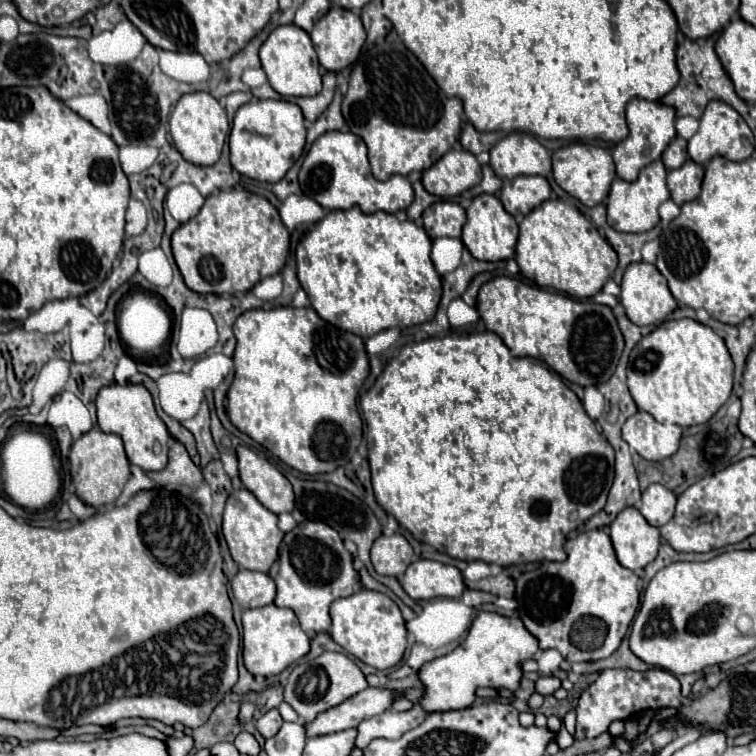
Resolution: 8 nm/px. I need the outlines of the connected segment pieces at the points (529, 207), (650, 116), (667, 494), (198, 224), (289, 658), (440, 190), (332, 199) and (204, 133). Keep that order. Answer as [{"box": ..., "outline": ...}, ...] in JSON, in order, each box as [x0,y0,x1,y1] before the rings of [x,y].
[{"box":[500,176,550,222],"outline":[[[516,176],[512,180],[504,180],[500,200],[518,222],[532,212],[538,204],[548,200],[550,186],[542,176]]]},{"box":[614,98,676,182],"outline":[[[632,98],[626,106],[626,122],[630,128],[630,134],[626,140],[618,142],[614,148],[614,164],[616,164],[616,174],[618,178],[626,180],[626,182],[634,182],[638,178],[638,172],[658,160],[664,152],[664,148],[670,144],[670,140],[676,138],[676,112],[674,108],[660,104],[660,102],[652,102],[652,100],[644,100],[644,98]]]},{"box":[640,484,676,526],"outline":[[[650,484],[642,492],[642,506],[640,512],[648,520],[650,526],[664,526],[674,516],[676,494],[662,484]]]},{"box":[172,190,290,294],"outline":[[[216,190],[196,218],[172,234],[172,254],[190,290],[200,294],[250,292],[266,276],[280,274],[290,248],[290,234],[278,210],[246,190]]]},{"box":[242,604,310,676],"outline":[[[268,604],[242,614],[242,658],[244,666],[254,676],[274,676],[286,670],[290,664],[306,656],[310,650],[310,638],[298,624],[296,614],[290,608],[278,608]]]},{"box":[422,150,482,198],"outline":[[[450,150],[442,160],[422,172],[424,188],[440,198],[458,196],[482,180],[482,170],[474,154],[466,150]]]},{"box":[298,132,414,214],"outline":[[[326,132],[314,140],[302,162],[298,182],[302,192],[326,210],[350,210],[352,206],[360,206],[366,214],[378,210],[396,214],[398,210],[406,210],[414,200],[414,190],[406,176],[396,174],[386,182],[372,176],[366,144],[352,132]]]},{"box":[170,92,230,166],"outline":[[[208,92],[184,94],[170,114],[170,136],[174,140],[174,146],[188,162],[198,166],[210,166],[218,162],[228,130],[230,130],[230,124],[228,124],[226,110]]]}]

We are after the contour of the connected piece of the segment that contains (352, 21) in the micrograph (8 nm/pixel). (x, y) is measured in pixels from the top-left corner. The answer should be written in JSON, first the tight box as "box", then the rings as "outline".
{"box":[310,8,366,72],"outline":[[[330,8],[310,32],[320,64],[330,72],[352,66],[366,40],[366,32],[356,14],[344,8]]]}

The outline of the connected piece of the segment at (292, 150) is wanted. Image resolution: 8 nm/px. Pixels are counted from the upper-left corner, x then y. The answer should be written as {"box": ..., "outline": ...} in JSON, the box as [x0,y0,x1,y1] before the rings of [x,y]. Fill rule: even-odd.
{"box":[230,100,306,182],"outline":[[[250,100],[240,106],[230,132],[230,162],[242,176],[260,182],[278,182],[300,158],[306,142],[302,110],[286,100]]]}

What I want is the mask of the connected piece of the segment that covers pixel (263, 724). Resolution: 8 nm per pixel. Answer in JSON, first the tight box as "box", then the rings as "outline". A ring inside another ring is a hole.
{"box":[256,708,282,738],"outline":[[[272,708],[272,710],[268,710],[258,722],[256,722],[256,728],[260,730],[260,734],[264,736],[264,738],[270,738],[270,736],[274,736],[276,732],[278,732],[278,728],[282,726],[282,716],[280,716],[280,712],[278,712],[278,708]]]}

